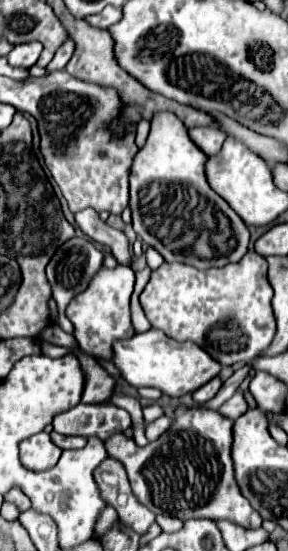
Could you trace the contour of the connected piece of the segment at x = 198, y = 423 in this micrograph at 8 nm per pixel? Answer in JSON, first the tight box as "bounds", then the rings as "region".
{"bounds":[106,408,262,528],"region":[[[178,408],[176,418],[168,432],[164,432],[156,442],[150,442],[146,448],[136,446],[136,442],[124,434],[114,434],[106,440],[106,450],[110,458],[120,460],[126,466],[128,480],[136,498],[148,506],[154,514],[168,514],[180,520],[188,518],[214,518],[214,520],[228,520],[242,528],[260,528],[262,516],[250,506],[250,502],[242,496],[236,476],[234,476],[234,462],[232,462],[232,426],[234,420],[216,414],[214,410],[206,408]]]}

